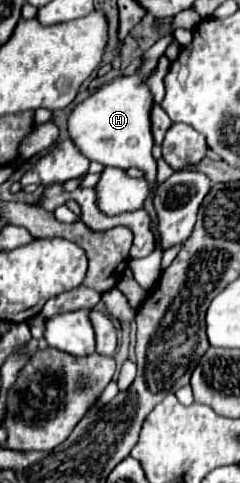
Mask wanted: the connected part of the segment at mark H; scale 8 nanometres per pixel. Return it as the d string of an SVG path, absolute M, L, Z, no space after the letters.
M173 35L159 39L151 49L147 49L147 53L143 53L143 63L137 73L117 77L113 83L103 85L91 97L79 103L69 115L69 135L75 141L75 145L83 151L83 155L87 155L91 161L103 163L105 167L119 167L119 169L139 167L141 171L145 171L149 187L155 185L155 173L157 173L157 163L151 155L153 147L151 107L155 101L145 81L155 71L157 59L165 53L171 41Z

